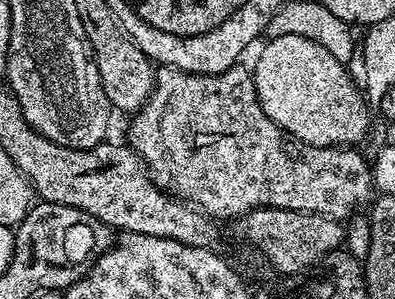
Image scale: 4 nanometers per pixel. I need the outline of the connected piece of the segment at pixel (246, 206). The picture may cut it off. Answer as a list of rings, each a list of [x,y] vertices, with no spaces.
[[[243,65],[230,67],[227,71],[222,71],[216,75],[194,75],[188,71],[178,71],[176,67],[163,67],[155,72],[155,87],[151,90],[151,95],[143,102],[143,106],[130,116],[131,119],[131,140],[129,146],[140,159],[147,172],[151,174],[151,180],[158,185],[161,190],[184,203],[192,203],[206,215],[214,217],[216,220],[223,219],[238,220],[251,211],[256,211],[258,207],[276,207],[277,209],[293,209],[294,211],[308,211],[318,215],[327,215],[331,219],[340,221],[356,214],[357,209],[363,202],[366,204],[372,198],[373,192],[373,171],[367,163],[358,155],[358,150],[350,146],[345,147],[312,147],[310,150],[297,139],[292,139],[290,135],[284,133],[265,113],[259,104],[257,89],[255,88],[255,76],[250,70],[247,71]]]

